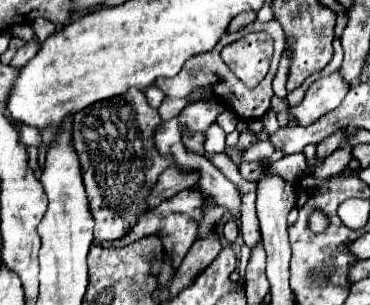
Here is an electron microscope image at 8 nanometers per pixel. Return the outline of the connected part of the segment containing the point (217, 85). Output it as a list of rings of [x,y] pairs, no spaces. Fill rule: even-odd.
[[[272,19],[272,21],[268,21],[268,23],[254,21],[252,25],[244,27],[242,31],[238,31],[238,33],[234,33],[234,35],[224,35],[224,37],[218,41],[218,45],[216,45],[210,53],[202,53],[202,55],[190,57],[178,75],[174,75],[174,77],[162,77],[162,79],[156,81],[156,85],[166,93],[166,97],[186,97],[194,87],[210,87],[216,97],[220,97],[232,111],[238,113],[238,117],[242,117],[242,119],[260,119],[260,117],[268,111],[270,99],[274,97],[272,79],[274,79],[274,75],[276,75],[280,57],[282,57],[282,51],[284,51],[284,43],[286,43],[286,35],[284,35],[284,31],[282,31],[282,27],[280,27],[280,23],[278,23],[276,19]],[[260,31],[264,31],[264,33],[268,33],[268,35],[272,37],[274,41],[274,54],[268,75],[266,75],[254,89],[246,89],[246,85],[242,85],[242,81],[226,67],[226,63],[224,63],[222,57],[220,57],[220,51],[222,51],[226,45],[230,45],[230,43],[242,39],[244,35],[248,35],[248,33],[260,33]]]

